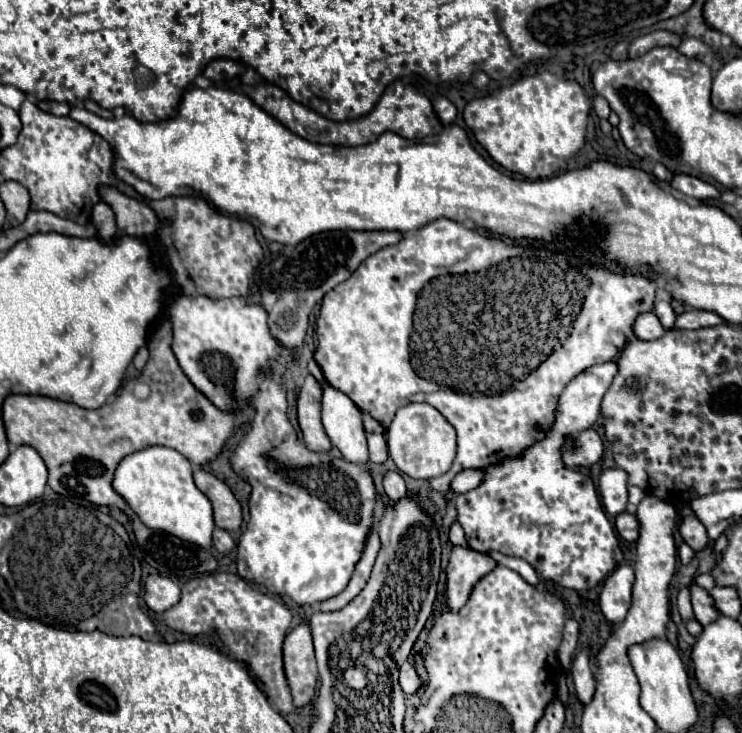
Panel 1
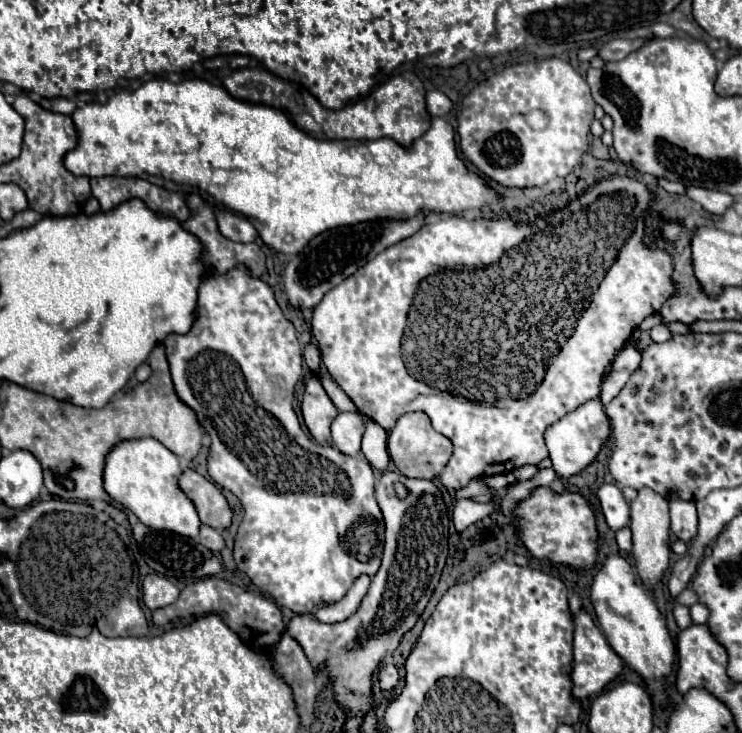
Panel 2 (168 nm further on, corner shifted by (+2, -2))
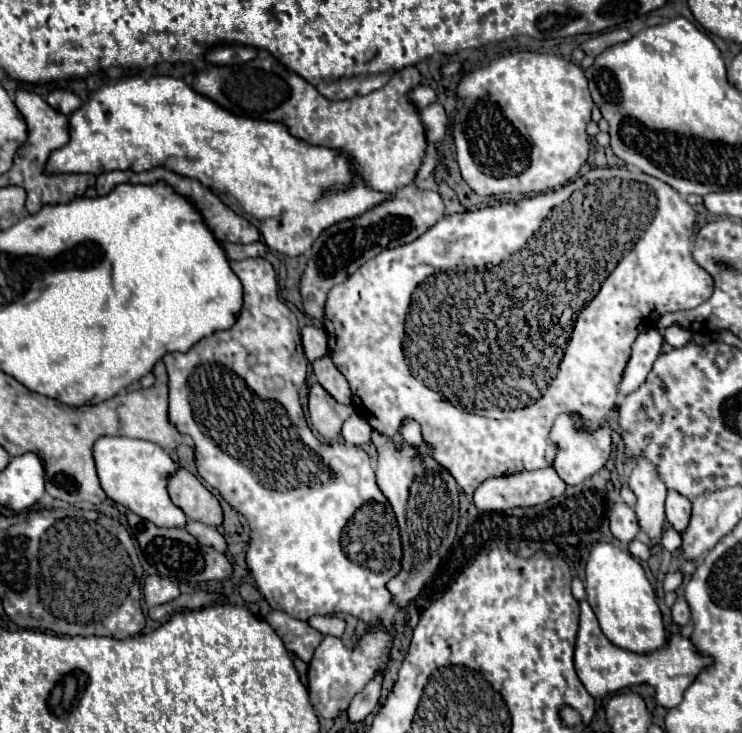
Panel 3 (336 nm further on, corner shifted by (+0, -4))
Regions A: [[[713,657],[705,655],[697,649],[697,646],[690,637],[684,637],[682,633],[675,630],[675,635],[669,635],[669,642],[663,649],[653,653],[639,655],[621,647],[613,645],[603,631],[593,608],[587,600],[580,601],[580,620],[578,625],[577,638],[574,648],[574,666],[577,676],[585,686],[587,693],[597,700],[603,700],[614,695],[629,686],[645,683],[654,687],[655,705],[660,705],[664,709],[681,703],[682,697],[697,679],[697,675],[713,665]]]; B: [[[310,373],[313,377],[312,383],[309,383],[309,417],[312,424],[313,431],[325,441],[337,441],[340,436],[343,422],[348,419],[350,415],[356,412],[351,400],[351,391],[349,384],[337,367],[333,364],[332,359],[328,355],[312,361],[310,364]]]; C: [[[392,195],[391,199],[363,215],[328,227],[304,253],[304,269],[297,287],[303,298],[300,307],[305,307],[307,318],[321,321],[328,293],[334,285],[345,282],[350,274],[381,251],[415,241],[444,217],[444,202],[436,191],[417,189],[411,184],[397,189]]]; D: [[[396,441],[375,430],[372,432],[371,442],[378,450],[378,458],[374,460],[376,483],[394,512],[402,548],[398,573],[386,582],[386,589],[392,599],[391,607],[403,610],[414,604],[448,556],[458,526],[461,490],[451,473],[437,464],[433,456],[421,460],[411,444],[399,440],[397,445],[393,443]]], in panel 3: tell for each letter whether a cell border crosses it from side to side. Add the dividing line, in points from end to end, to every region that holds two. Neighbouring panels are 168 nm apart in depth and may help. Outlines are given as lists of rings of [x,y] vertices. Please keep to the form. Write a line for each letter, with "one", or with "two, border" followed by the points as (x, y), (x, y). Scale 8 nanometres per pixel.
A: one
B: two, border (314, 380), (335, 400), (343, 404), (352, 404)
C: one
D: one

